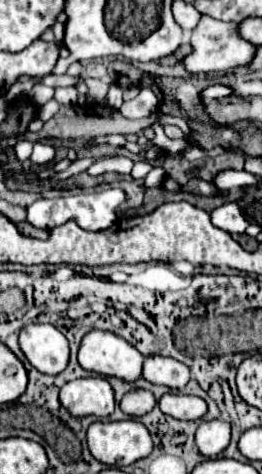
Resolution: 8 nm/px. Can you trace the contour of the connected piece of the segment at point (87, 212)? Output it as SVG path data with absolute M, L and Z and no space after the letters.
M93 187L93 188L73 188L70 190L63 190L63 195L58 199L38 199L34 201L30 207L28 207L28 217L26 221L38 229L54 229L54 227L60 227L64 225L66 221L76 221L82 229L86 231L104 231L108 229L110 225L114 225L116 221L116 209L120 207L120 203L126 201L126 193L122 189L116 189L116 187Z

